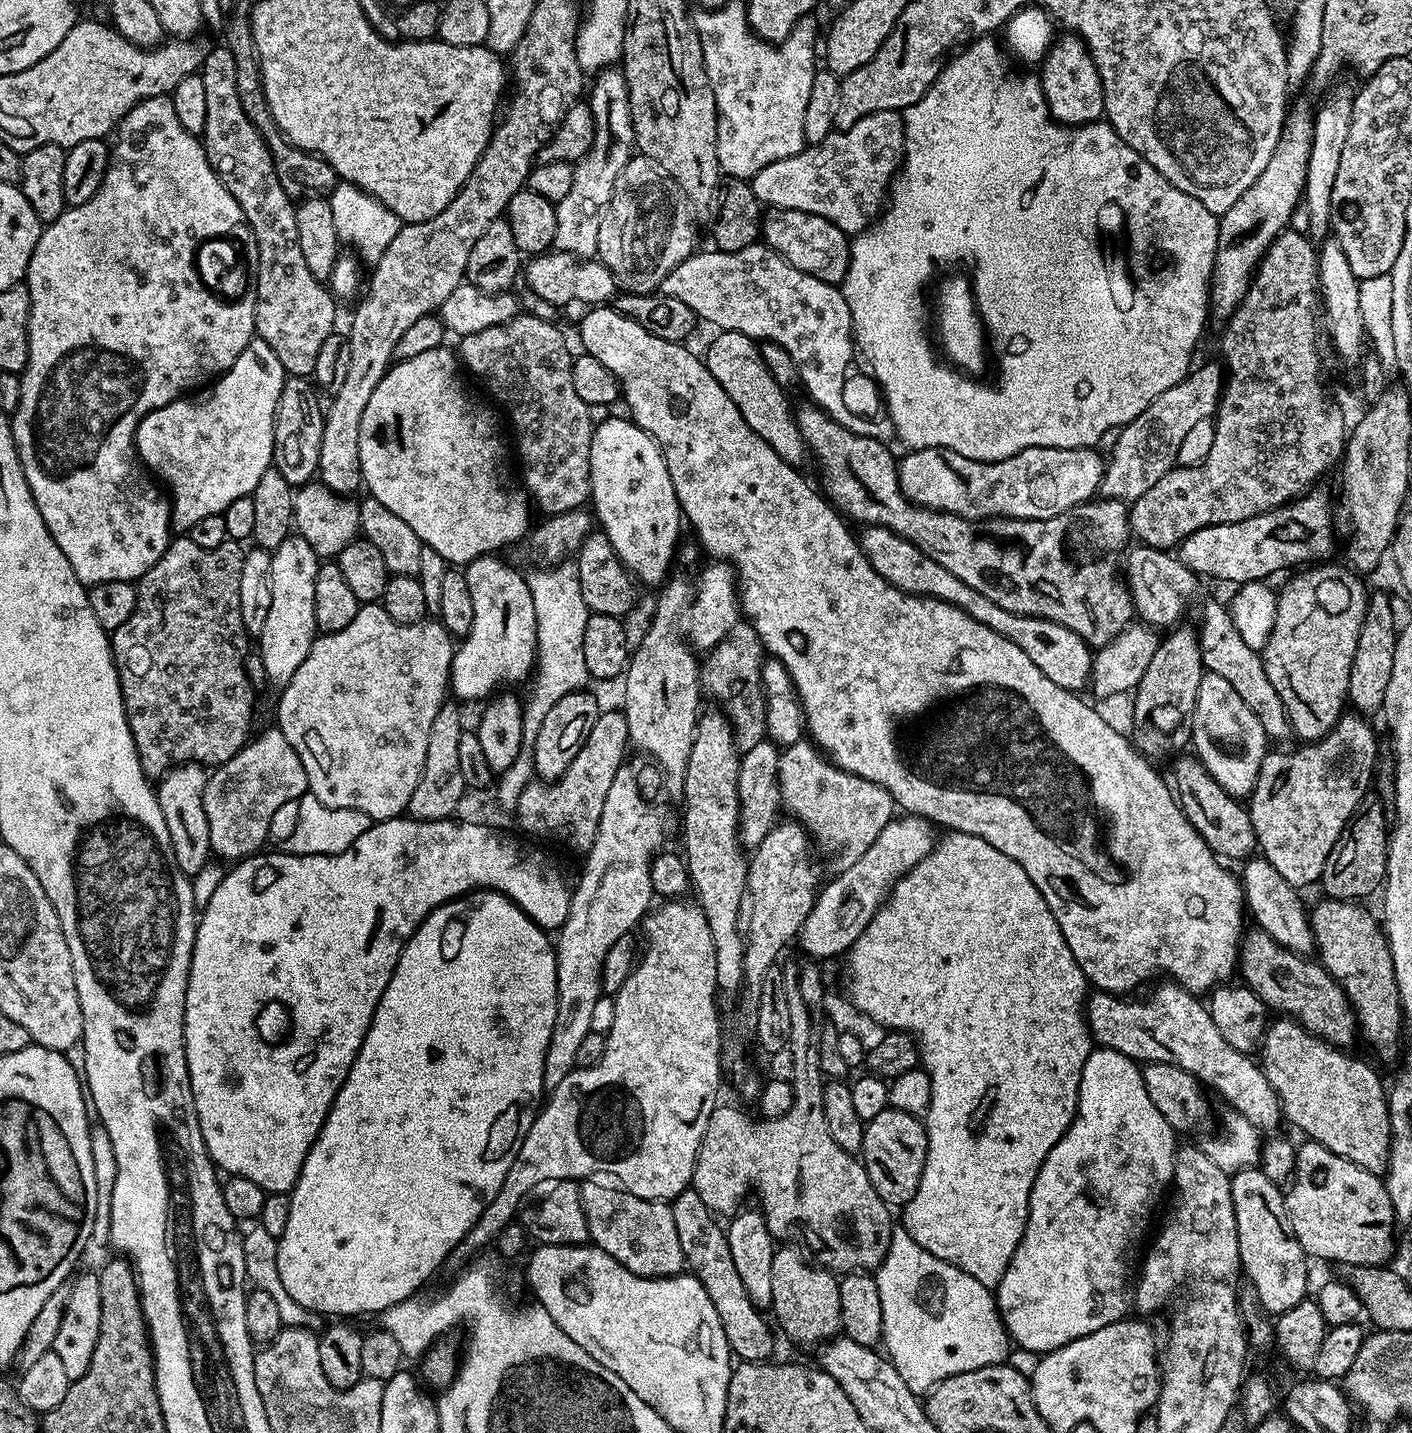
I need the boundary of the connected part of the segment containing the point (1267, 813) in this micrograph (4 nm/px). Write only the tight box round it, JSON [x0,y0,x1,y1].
[1248,714,1377,890]

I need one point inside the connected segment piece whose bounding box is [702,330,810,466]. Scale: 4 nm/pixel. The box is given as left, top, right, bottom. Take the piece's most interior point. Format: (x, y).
(735, 360)

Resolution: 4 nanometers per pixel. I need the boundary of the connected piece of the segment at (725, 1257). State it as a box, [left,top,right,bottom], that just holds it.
[671,1192,772,1362]

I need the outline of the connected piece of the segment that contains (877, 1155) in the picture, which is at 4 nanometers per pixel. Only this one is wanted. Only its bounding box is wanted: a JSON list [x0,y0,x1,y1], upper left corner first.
[859,1107,928,1206]

